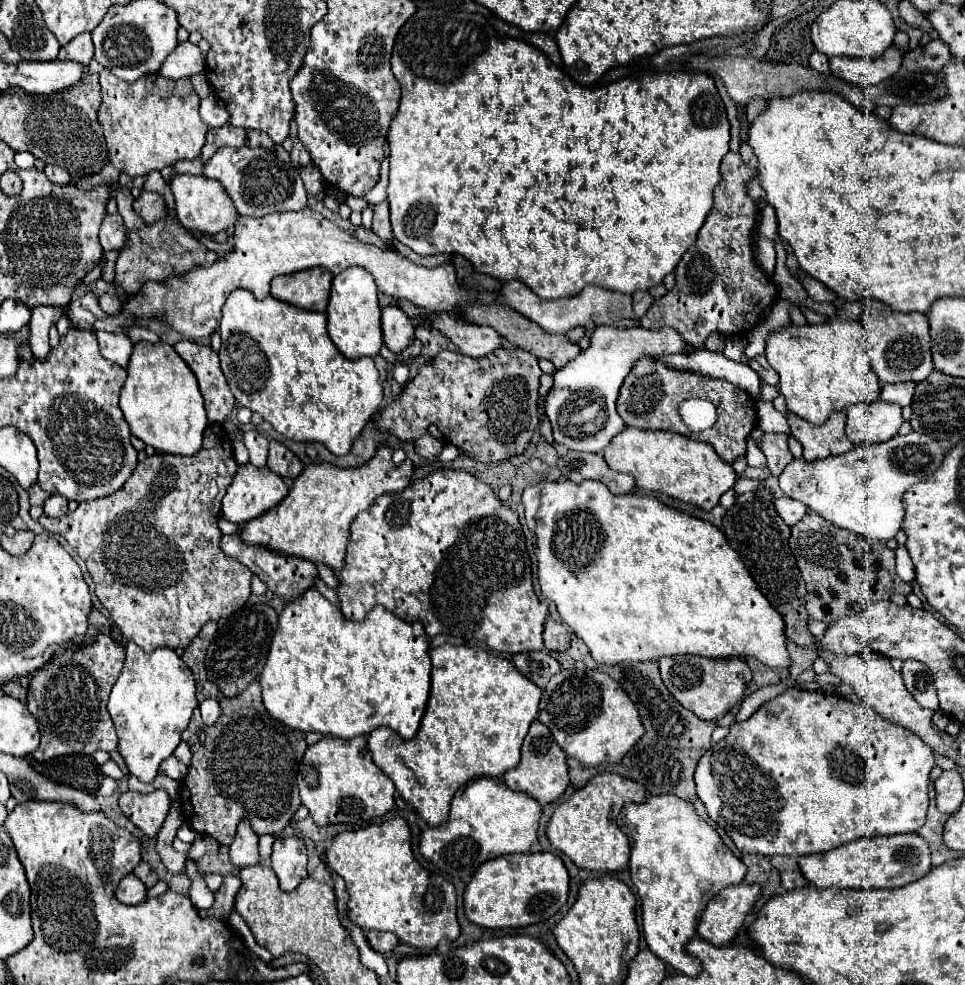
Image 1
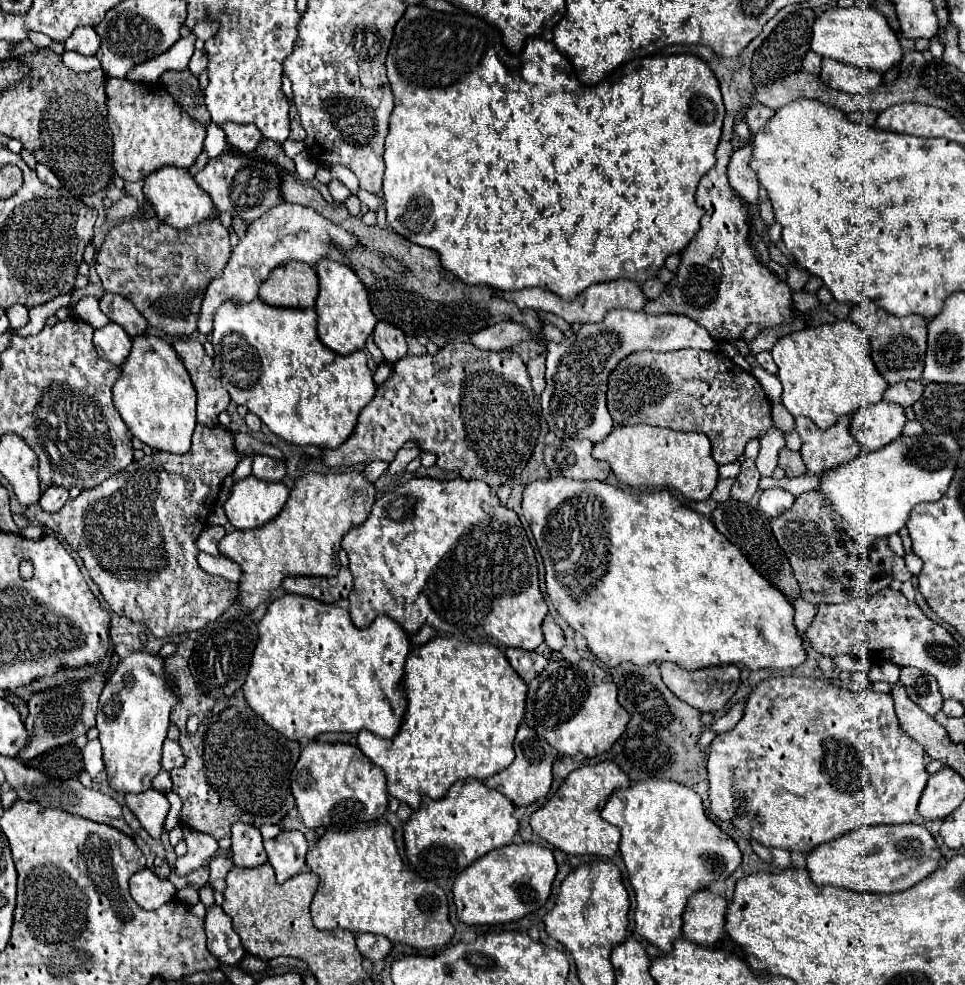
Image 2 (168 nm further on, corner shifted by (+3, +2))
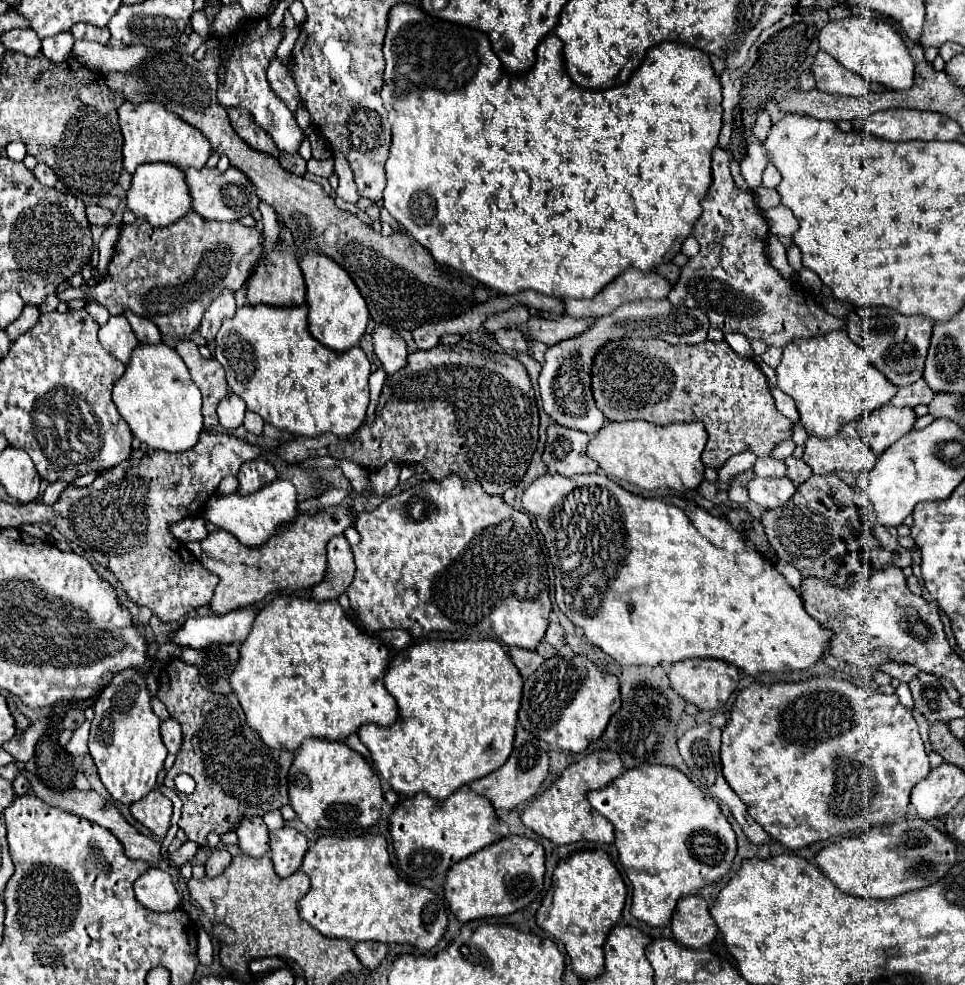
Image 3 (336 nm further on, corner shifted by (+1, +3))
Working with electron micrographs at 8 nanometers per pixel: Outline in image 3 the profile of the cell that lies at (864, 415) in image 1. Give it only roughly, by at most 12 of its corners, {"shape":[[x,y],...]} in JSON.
{"shape":[[882,405],[858,421],[858,433],[882,455],[910,433],[912,409]]}

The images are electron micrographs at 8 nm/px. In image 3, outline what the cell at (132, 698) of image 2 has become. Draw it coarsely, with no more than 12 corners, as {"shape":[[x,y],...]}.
{"shape":[[146,675],[96,697],[90,755],[120,803],[156,787],[168,751]]}

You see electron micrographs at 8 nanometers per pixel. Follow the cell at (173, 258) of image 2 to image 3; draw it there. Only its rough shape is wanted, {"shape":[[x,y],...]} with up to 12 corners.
{"shape":[[186,213],[120,227],[108,275],[58,301],[98,301],[198,329],[262,253],[238,221]]}

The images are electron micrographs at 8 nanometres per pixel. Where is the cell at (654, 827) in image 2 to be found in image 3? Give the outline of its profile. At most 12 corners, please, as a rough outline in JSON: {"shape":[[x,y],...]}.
{"shape":[[664,765],[588,795],[610,819],[632,915],[670,925],[724,877],[736,833]]}

